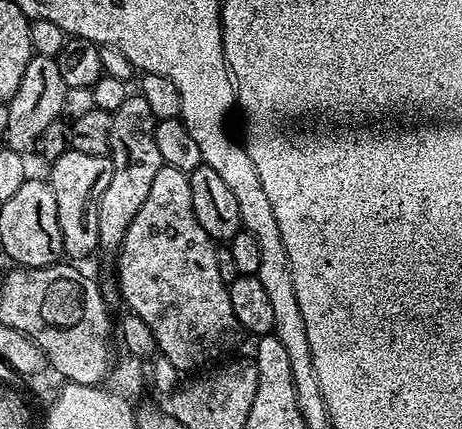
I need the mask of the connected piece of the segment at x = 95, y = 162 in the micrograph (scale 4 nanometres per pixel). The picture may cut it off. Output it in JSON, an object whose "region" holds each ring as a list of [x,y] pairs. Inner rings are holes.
{"region":[[[68,148],[58,154],[51,165],[49,180],[53,195],[57,195],[57,219],[61,223],[63,251],[68,258],[87,257],[99,249],[97,235],[97,207],[109,179],[113,179],[113,163],[110,156],[81,155],[81,151]],[[71,256],[71,257],[70,257]]]}

